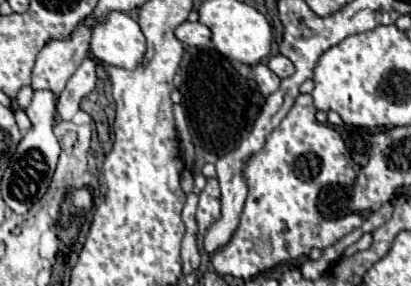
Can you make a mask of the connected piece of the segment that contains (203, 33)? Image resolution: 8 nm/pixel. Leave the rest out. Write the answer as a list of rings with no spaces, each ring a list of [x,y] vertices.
[[[185,21],[175,29],[175,35],[179,41],[191,47],[203,47],[211,41],[211,31],[199,21]]]

